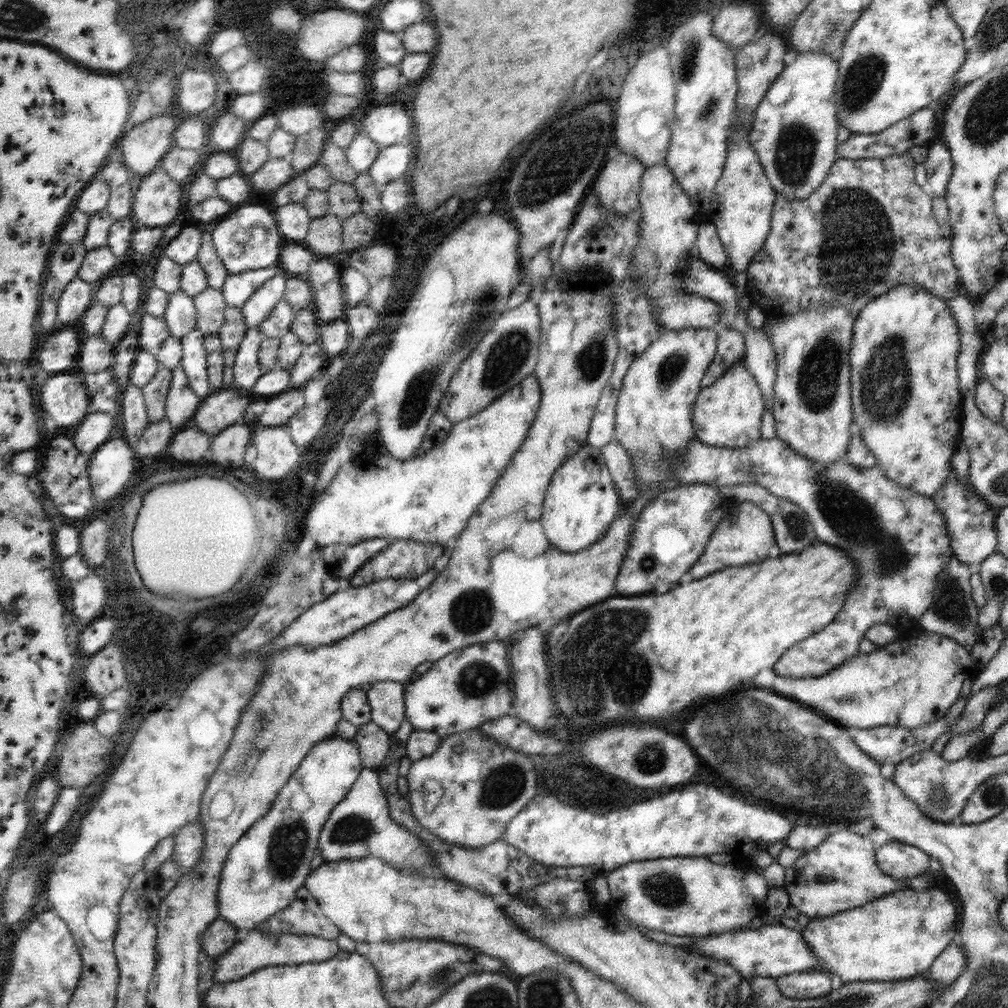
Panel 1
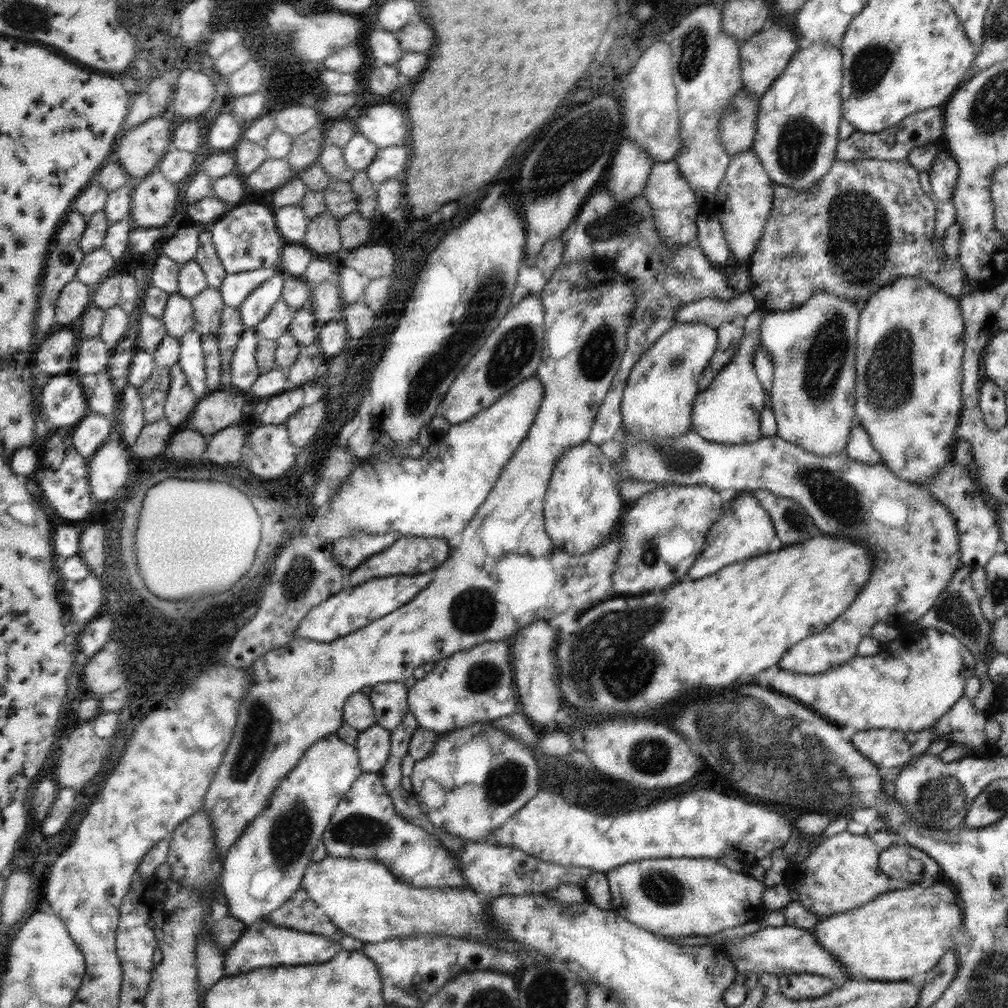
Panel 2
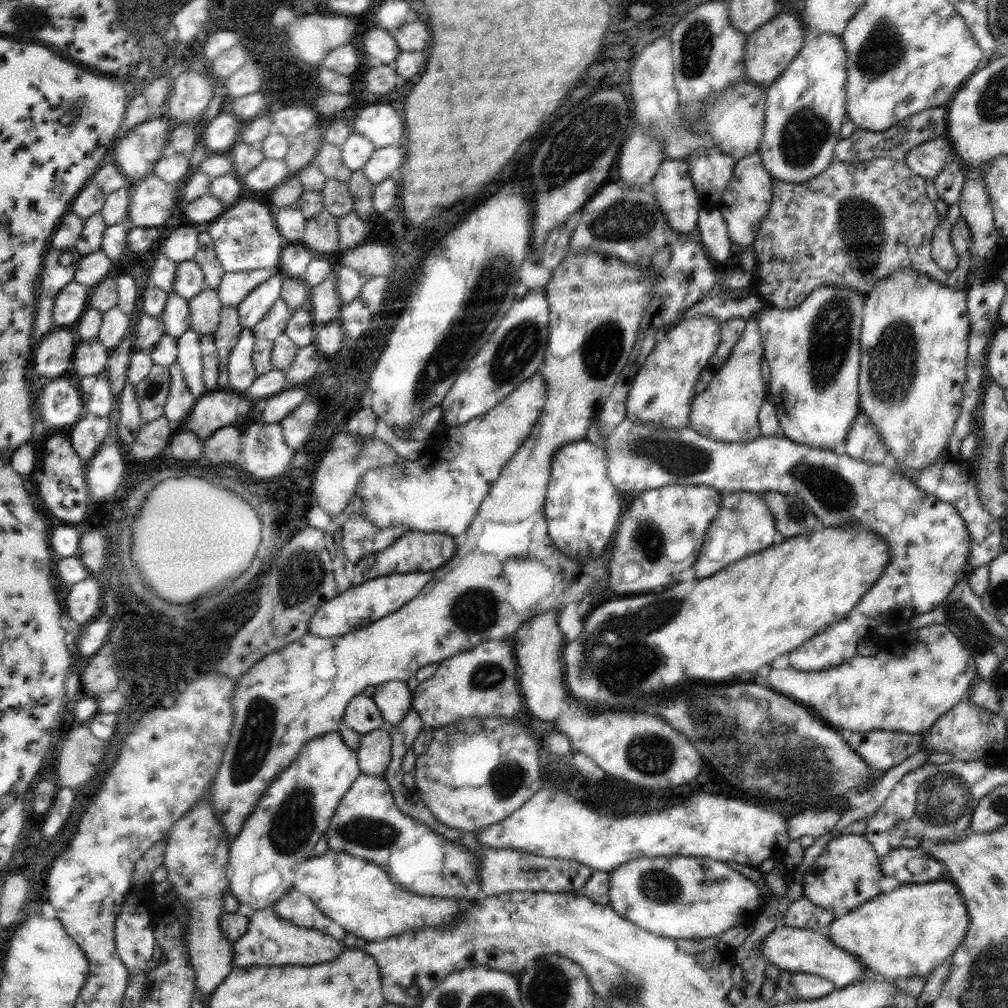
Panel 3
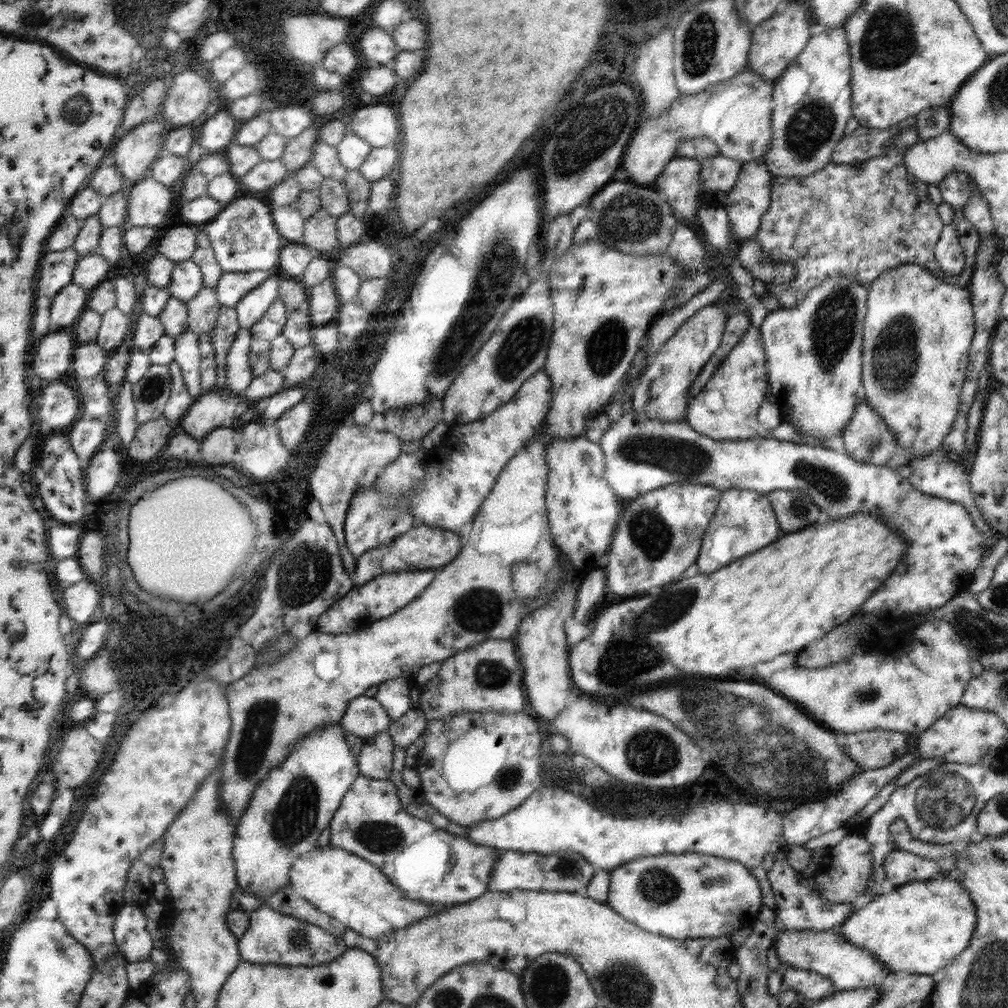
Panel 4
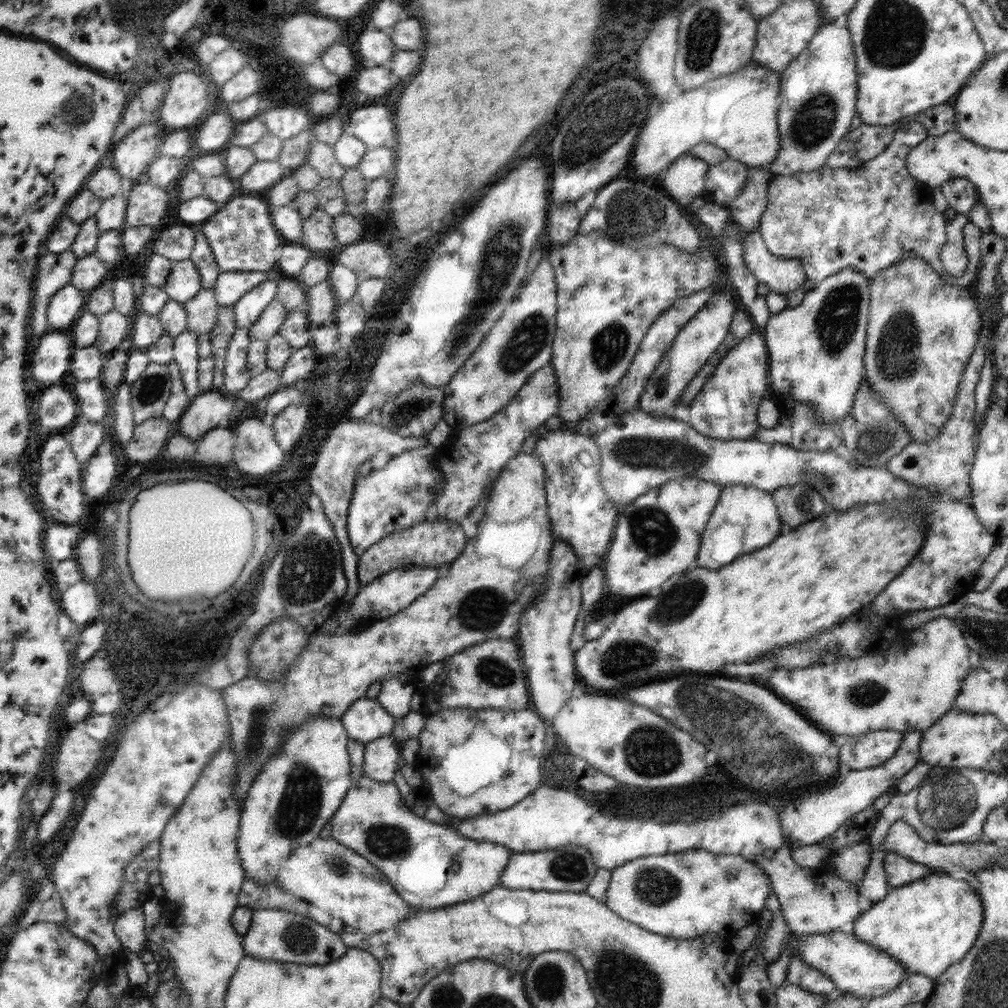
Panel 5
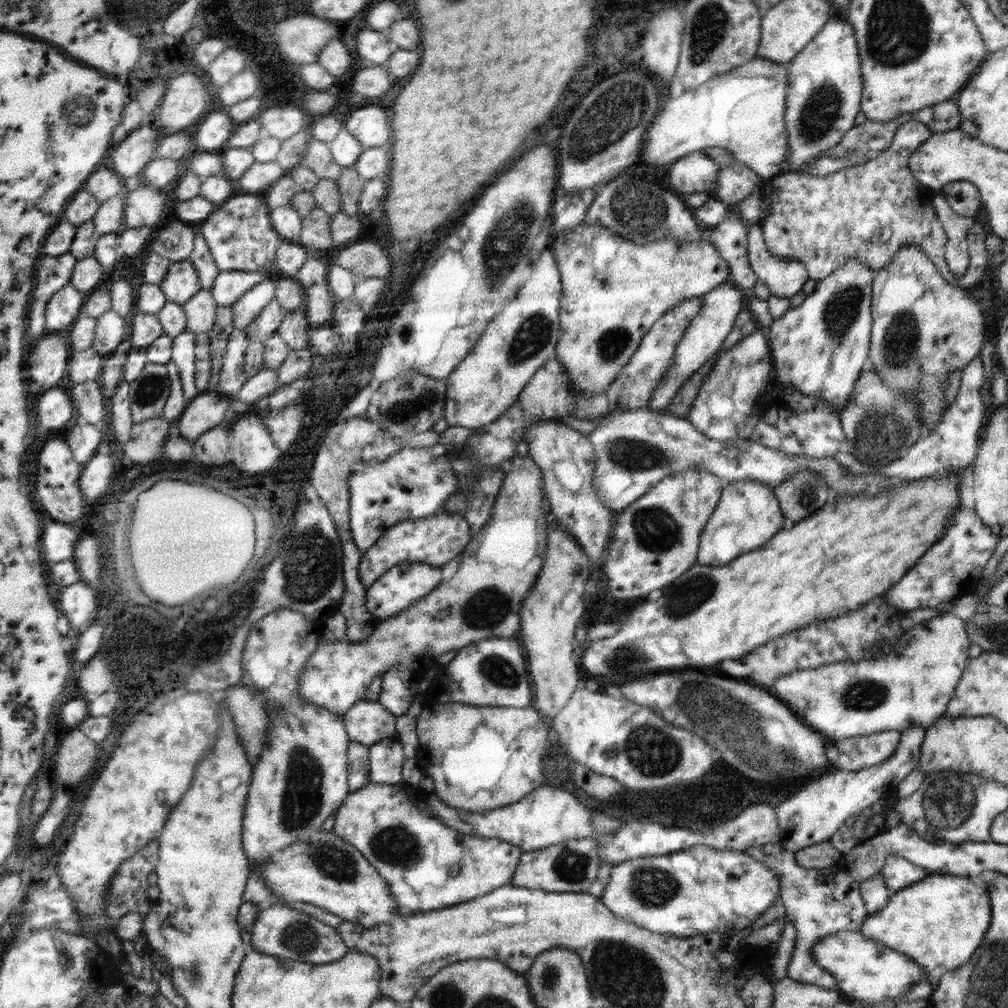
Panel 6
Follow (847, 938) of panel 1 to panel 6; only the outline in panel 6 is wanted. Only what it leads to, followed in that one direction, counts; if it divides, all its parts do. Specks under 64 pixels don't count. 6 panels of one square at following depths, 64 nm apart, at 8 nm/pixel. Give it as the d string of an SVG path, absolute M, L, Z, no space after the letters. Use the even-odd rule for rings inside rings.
M930 873L916 884L892 892L888 904L880 912L868 914L858 932L912 957L926 969L935 990L941 975L970 960L984 940L990 922L992 901L987 884L969 877Z

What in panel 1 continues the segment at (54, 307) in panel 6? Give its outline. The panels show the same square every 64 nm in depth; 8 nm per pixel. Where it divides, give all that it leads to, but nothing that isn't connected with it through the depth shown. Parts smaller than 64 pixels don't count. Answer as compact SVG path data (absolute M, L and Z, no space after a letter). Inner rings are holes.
M74 277L67 285L58 301L58 323L70 327L74 320L81 318L94 302L95 285Z

